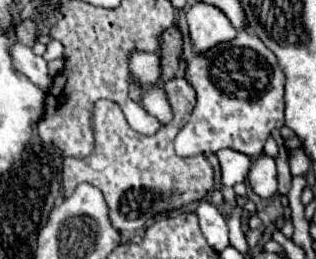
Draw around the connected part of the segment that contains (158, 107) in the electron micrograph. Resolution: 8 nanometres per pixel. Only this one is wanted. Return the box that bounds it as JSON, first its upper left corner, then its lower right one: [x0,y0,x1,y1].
[129,51,173,125]

